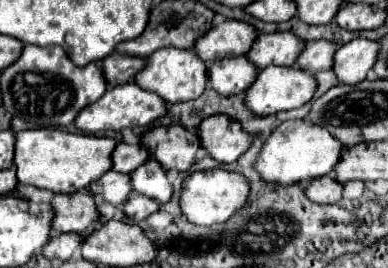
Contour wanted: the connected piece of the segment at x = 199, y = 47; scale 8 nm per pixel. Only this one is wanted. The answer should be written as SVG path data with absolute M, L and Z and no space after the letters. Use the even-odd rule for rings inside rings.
M226 20L218 26L214 26L202 40L196 42L194 50L202 56L244 56L250 50L250 44L258 38L258 32L254 32L252 24L238 22L238 20Z

